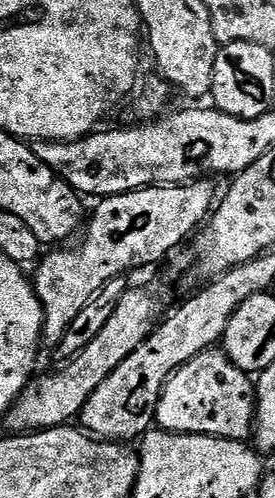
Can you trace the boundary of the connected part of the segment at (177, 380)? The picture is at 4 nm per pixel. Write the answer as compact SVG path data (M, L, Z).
M210 349L199 353L191 361L184 363L165 382L161 400L157 406L156 426L162 431L174 431L180 435L214 435L220 439L248 440L257 414L257 392L250 372L240 371L224 350Z

